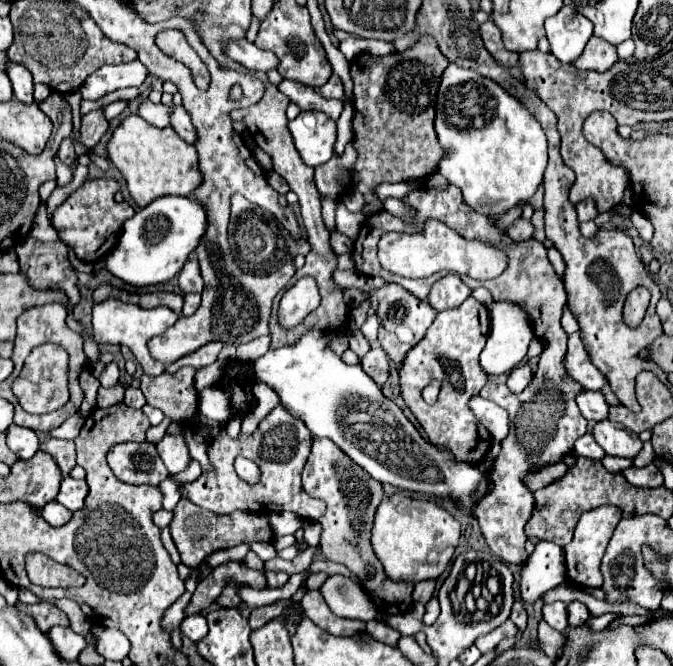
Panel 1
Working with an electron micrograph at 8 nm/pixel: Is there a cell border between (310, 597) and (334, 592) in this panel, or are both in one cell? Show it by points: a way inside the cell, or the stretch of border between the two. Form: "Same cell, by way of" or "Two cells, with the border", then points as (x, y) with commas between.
Two cells, with the border (319, 589), (321, 596), (325, 599), (327, 606), (329, 606), (333, 614), (341, 618), (362, 620), (367, 623)

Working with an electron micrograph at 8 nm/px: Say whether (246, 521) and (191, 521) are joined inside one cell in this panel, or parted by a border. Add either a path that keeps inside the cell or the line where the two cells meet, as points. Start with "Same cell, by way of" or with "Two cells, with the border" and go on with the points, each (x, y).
Same cell, by way of (228, 531)

